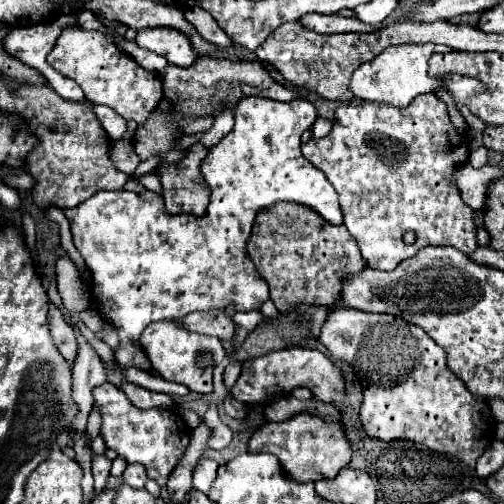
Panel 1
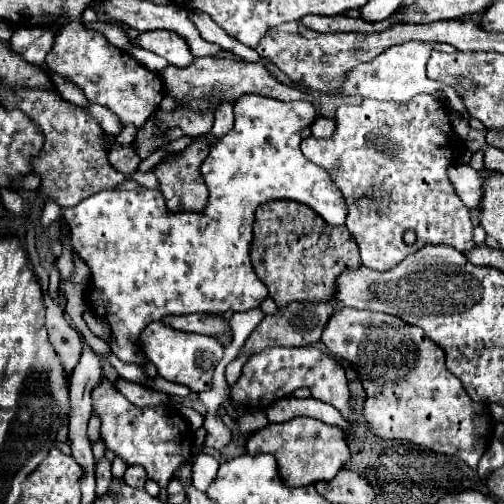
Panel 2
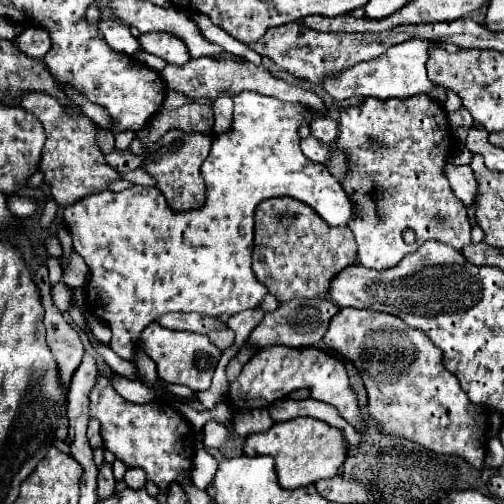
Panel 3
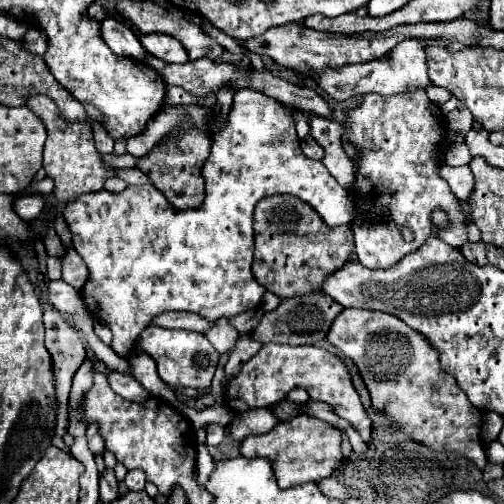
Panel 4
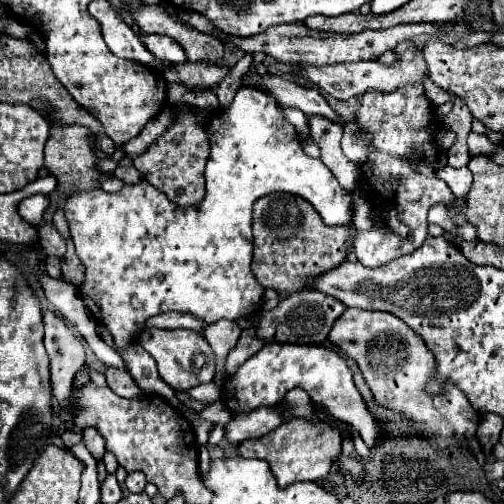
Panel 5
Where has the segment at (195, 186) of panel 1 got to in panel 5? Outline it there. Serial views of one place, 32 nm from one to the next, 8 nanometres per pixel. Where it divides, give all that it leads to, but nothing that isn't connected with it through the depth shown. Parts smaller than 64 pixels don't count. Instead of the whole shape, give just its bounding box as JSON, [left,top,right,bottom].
[132,104,210,206]

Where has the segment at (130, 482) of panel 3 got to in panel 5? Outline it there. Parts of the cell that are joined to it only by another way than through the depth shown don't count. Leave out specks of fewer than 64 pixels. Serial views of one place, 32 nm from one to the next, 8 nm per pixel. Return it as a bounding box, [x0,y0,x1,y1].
[126,472,146,492]

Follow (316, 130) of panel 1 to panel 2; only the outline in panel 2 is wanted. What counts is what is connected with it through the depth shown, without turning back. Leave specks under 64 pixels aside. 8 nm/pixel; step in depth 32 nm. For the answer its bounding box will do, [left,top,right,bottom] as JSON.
[310,116,334,138]

